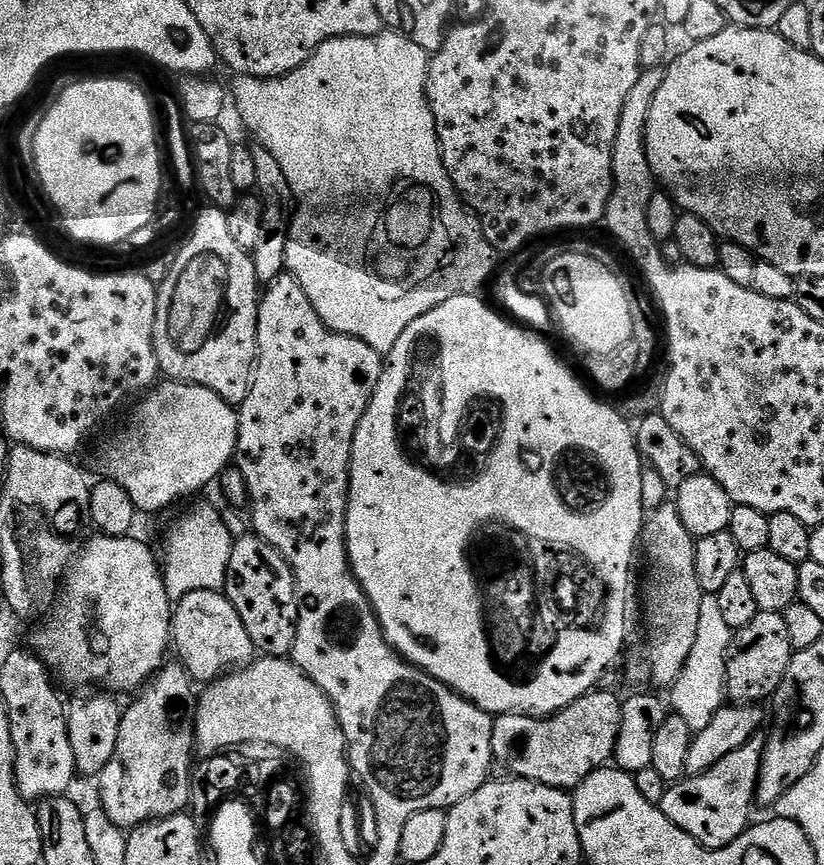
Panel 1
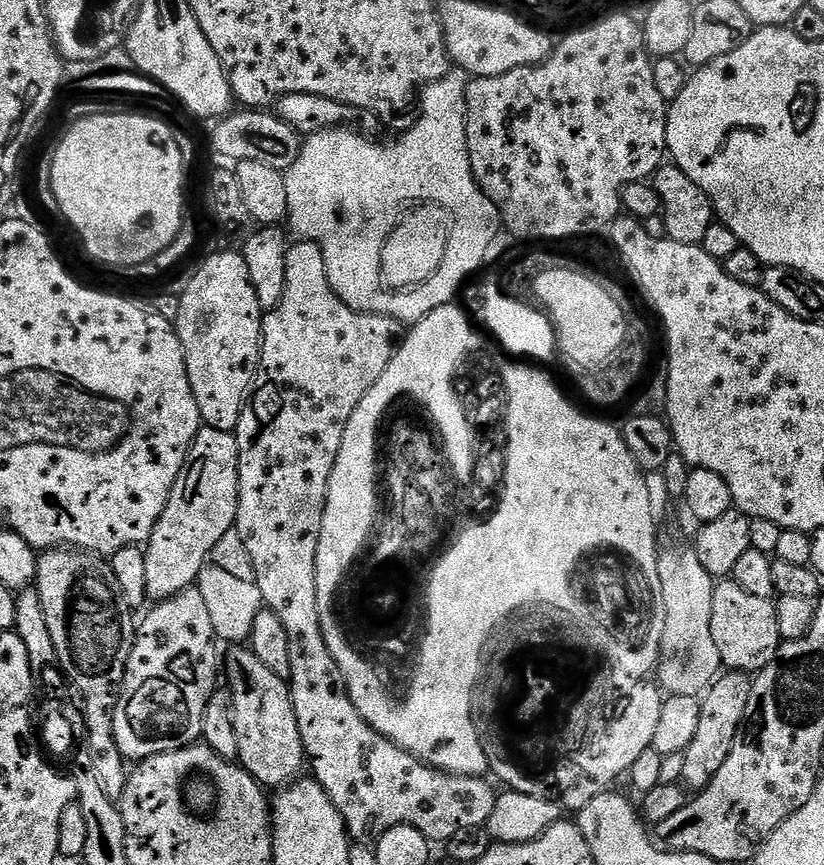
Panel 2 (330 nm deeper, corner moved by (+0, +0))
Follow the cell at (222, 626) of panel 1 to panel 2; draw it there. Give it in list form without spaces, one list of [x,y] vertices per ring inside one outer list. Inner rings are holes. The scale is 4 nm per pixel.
[[[232,646],[227,649],[228,657],[223,657],[222,668],[228,671],[228,692],[232,695],[230,699],[230,711],[232,713],[232,725],[234,726],[234,734],[238,734],[238,763],[240,767],[247,770],[253,778],[256,779],[261,786],[268,790],[279,790],[299,779],[301,779],[303,770],[306,768],[306,757],[304,747],[302,746],[302,734],[298,730],[298,718],[294,714],[294,706],[292,705],[292,690],[288,680],[278,678],[278,674],[271,673],[266,670],[266,665],[263,662],[258,662],[258,658],[253,654],[251,647],[248,646]]]

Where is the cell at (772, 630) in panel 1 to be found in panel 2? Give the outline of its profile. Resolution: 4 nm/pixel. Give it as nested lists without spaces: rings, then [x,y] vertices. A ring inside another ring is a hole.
[[[725,671],[723,675],[712,681],[703,693],[698,714],[698,730],[690,746],[683,752],[686,763],[682,766],[682,784],[689,793],[695,794],[704,789],[722,770],[722,762],[726,762],[730,754],[730,746],[734,746],[734,738],[738,734],[738,726],[746,714],[746,702],[750,702],[752,680],[743,672]]]

